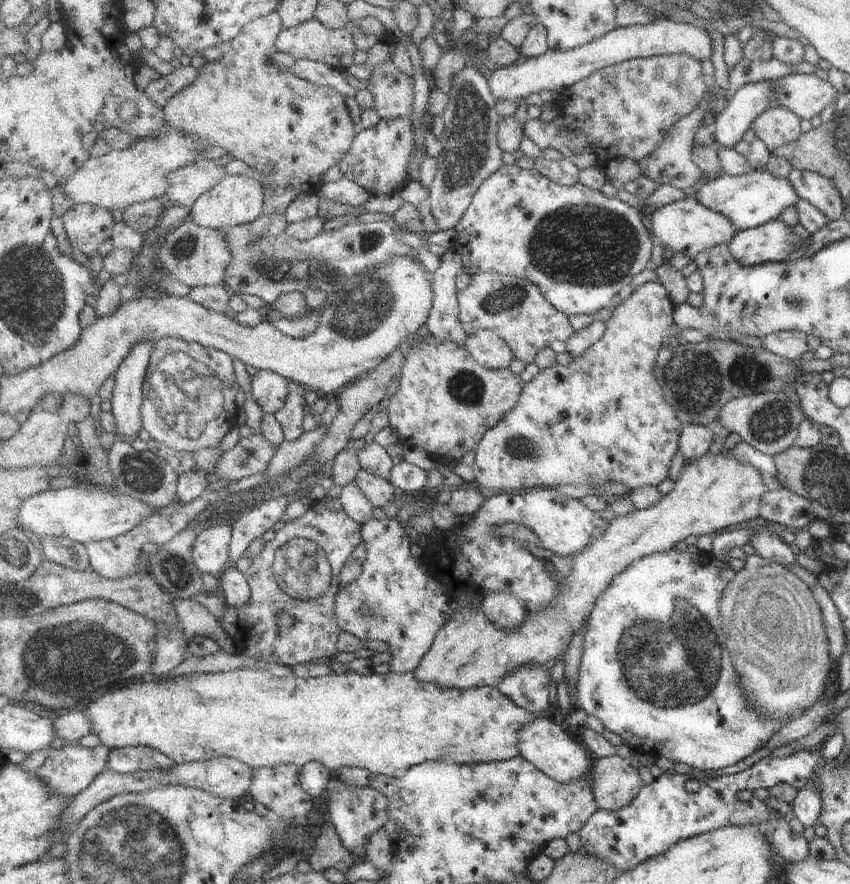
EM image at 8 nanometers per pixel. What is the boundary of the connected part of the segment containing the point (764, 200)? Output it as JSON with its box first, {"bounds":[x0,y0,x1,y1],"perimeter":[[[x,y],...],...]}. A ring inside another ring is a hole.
{"bounds":[695,169,798,231],"perimeter":[[[754,169],[741,175],[721,174],[719,177],[709,178],[709,181],[695,191],[695,194],[696,202],[711,211],[725,215],[737,231],[753,229],[776,220],[785,208],[794,206],[798,202],[795,190],[786,178],[775,177],[765,170],[757,172]]]}

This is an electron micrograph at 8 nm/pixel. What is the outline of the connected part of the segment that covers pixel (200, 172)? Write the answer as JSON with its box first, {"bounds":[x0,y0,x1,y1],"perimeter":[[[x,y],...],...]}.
{"bounds":[165,158,226,208],"perimeter":[[[204,158],[169,174],[169,187],[165,194],[167,203],[192,208],[200,197],[210,192],[226,176],[224,167]]]}

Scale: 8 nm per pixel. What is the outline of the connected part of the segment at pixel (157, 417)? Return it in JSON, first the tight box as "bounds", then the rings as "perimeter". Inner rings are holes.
{"bounds":[140,337,242,453],"perimeter":[[[164,337],[154,342],[153,346],[155,348],[149,358],[144,383],[145,398],[140,407],[141,427],[149,433],[151,439],[179,453],[193,453],[218,447],[223,442],[225,434],[241,420],[240,409],[233,400],[239,389],[242,389],[236,378],[233,358],[227,352],[176,337]]]}

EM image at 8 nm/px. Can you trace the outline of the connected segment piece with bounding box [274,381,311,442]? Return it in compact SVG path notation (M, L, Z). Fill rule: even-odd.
M291 381L285 407L274 415L283 428L286 441L297 441L305 433L303 418L311 413L311 408L305 402L307 391L300 383Z

